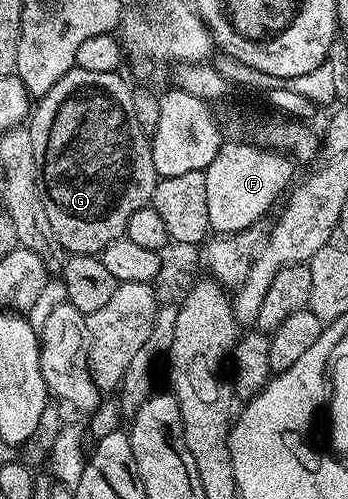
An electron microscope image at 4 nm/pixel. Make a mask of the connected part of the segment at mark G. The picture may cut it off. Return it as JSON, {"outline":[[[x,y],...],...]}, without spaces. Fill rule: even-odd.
{"outline":[[[71,69],[46,96],[35,102],[30,113],[30,139],[34,139],[34,163],[40,180],[42,207],[50,218],[50,227],[58,235],[65,254],[99,255],[110,243],[124,236],[130,215],[149,204],[158,180],[149,134],[142,131],[134,116],[133,86],[120,78],[119,72],[82,71]]]}

